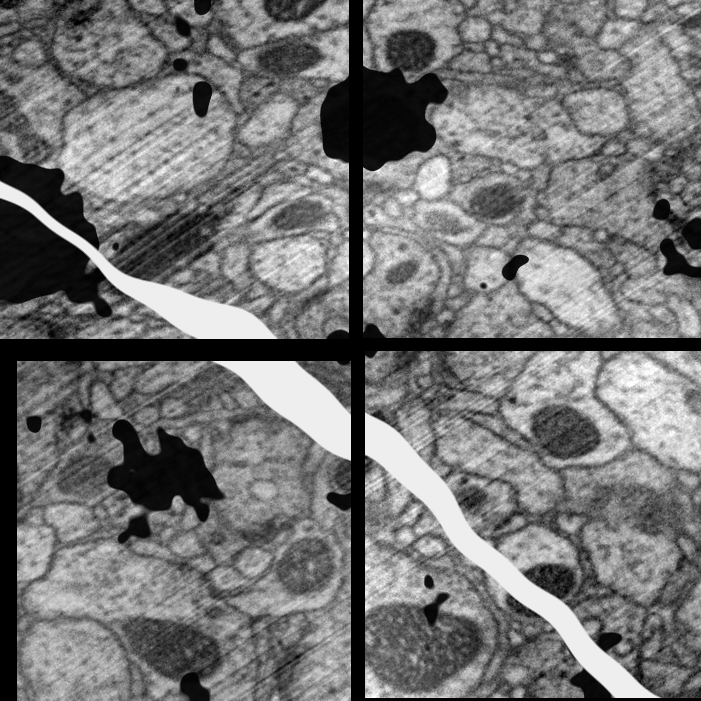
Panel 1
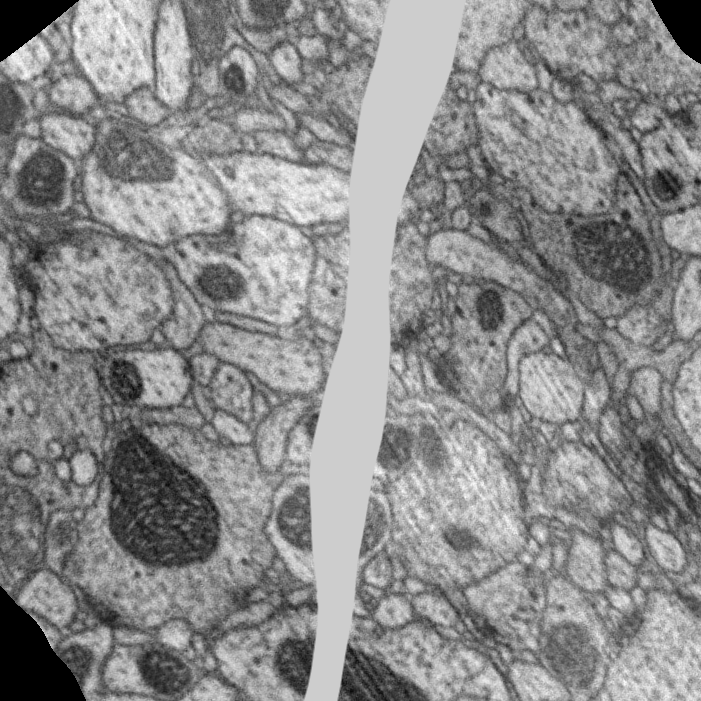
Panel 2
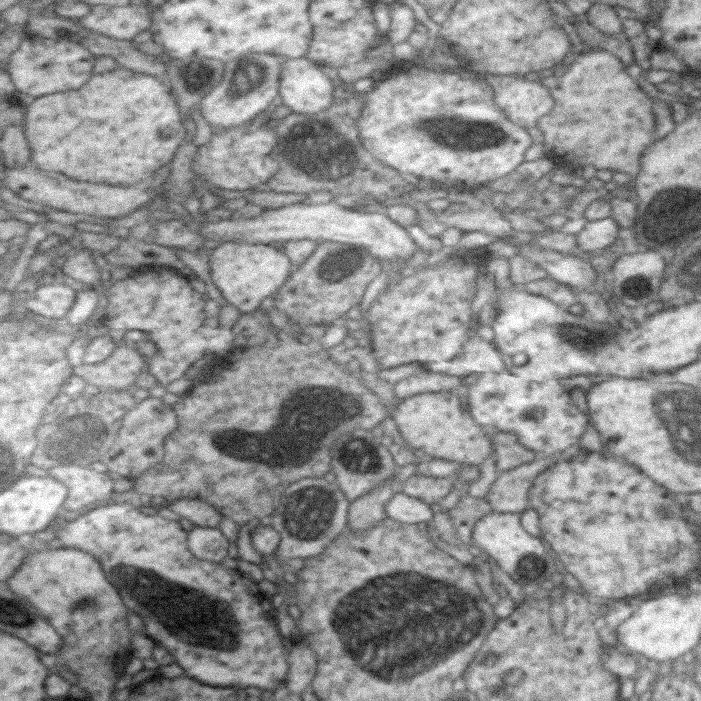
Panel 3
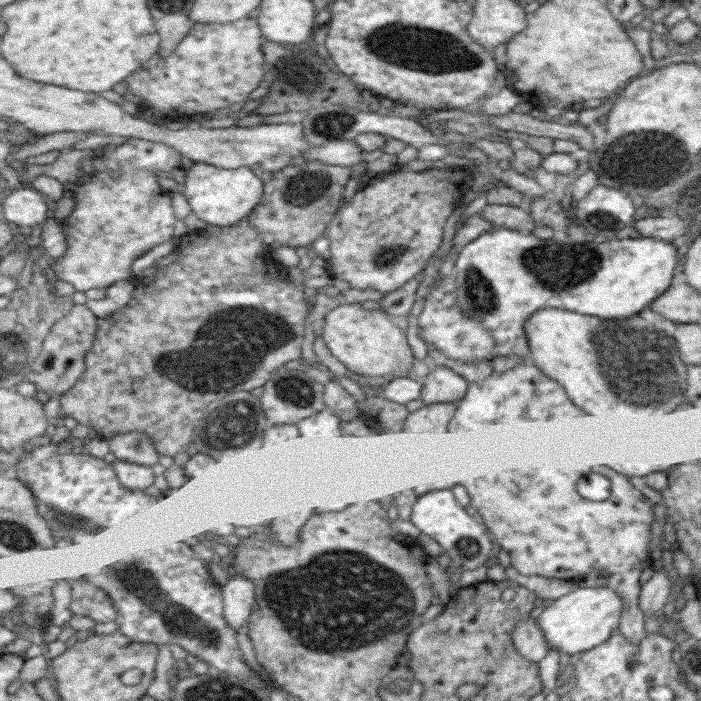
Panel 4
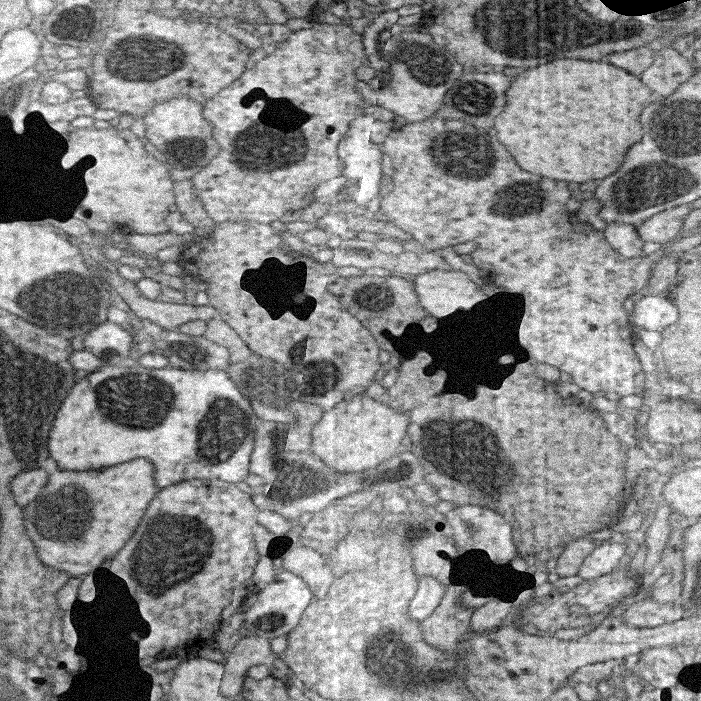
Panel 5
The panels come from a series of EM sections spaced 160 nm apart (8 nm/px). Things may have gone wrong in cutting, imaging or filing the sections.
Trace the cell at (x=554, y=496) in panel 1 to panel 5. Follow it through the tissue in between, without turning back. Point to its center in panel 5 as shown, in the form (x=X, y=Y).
(x=359, y=434)

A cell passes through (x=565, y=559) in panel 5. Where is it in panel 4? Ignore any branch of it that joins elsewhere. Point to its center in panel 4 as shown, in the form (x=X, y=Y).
(x=138, y=448)

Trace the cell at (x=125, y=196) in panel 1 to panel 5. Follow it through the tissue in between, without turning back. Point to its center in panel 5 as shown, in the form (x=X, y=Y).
(x=566, y=119)

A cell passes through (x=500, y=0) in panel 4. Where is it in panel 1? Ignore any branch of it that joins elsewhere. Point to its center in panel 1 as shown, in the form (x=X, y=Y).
(x=601, y=112)

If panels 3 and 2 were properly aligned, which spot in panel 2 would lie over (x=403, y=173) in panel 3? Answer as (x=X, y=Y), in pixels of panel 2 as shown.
(x=536, y=206)

